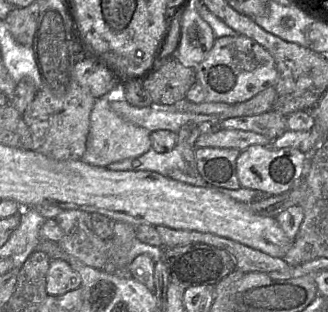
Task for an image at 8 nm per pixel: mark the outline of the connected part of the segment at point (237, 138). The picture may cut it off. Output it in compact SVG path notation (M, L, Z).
M221 128L214 133L200 134L195 141L194 148L232 148L242 151L251 145L270 143L271 141L266 136L256 132Z

